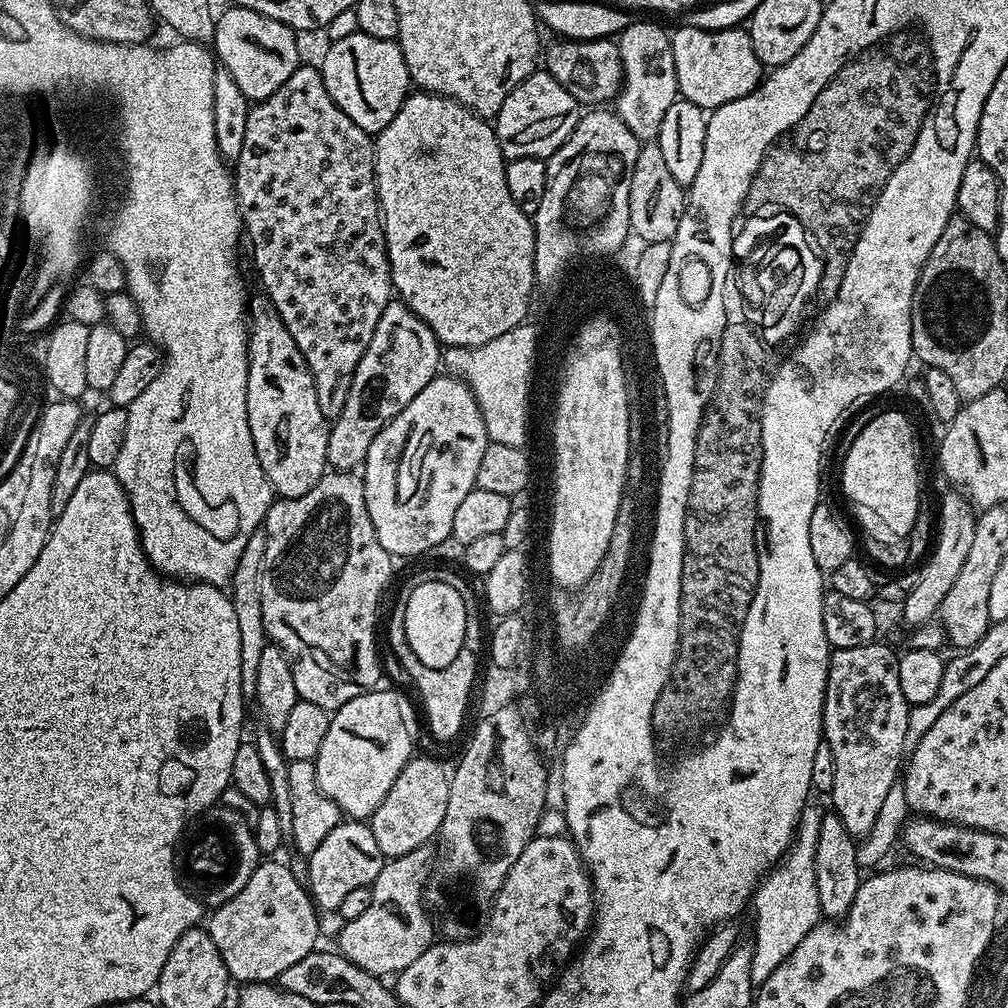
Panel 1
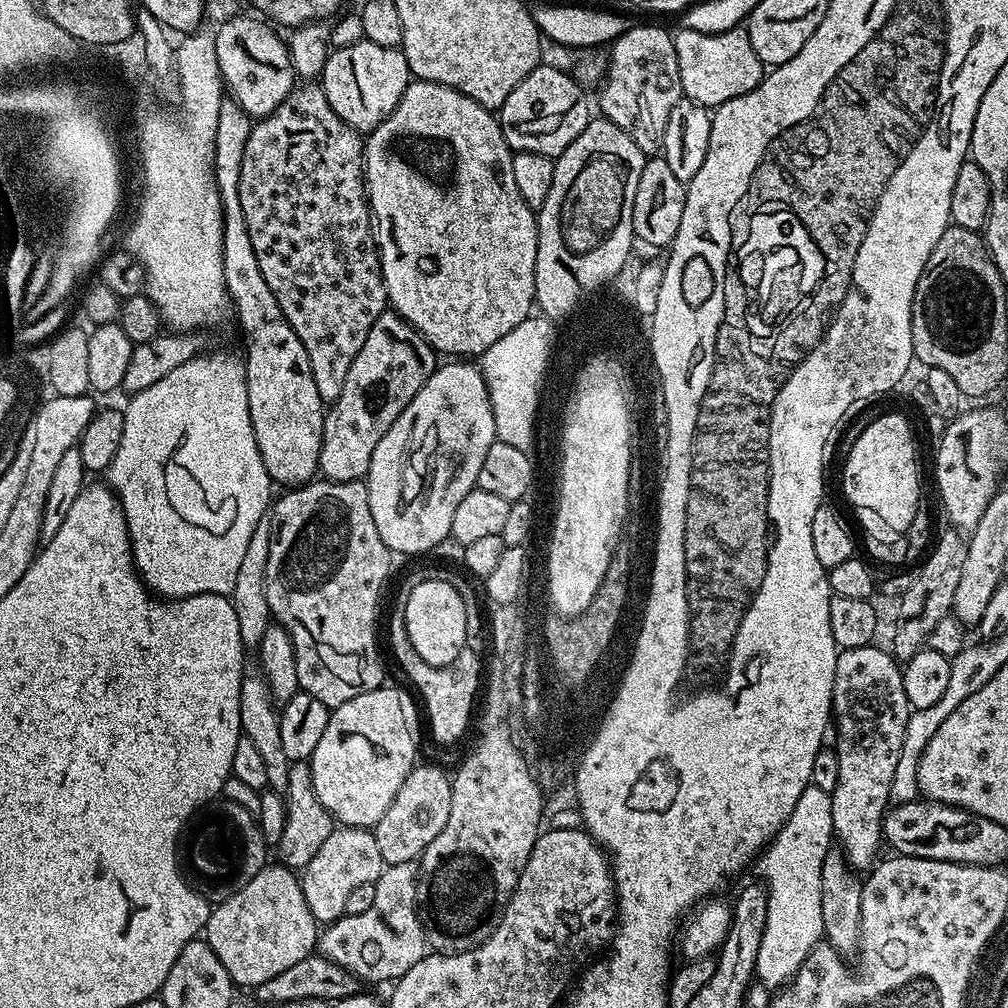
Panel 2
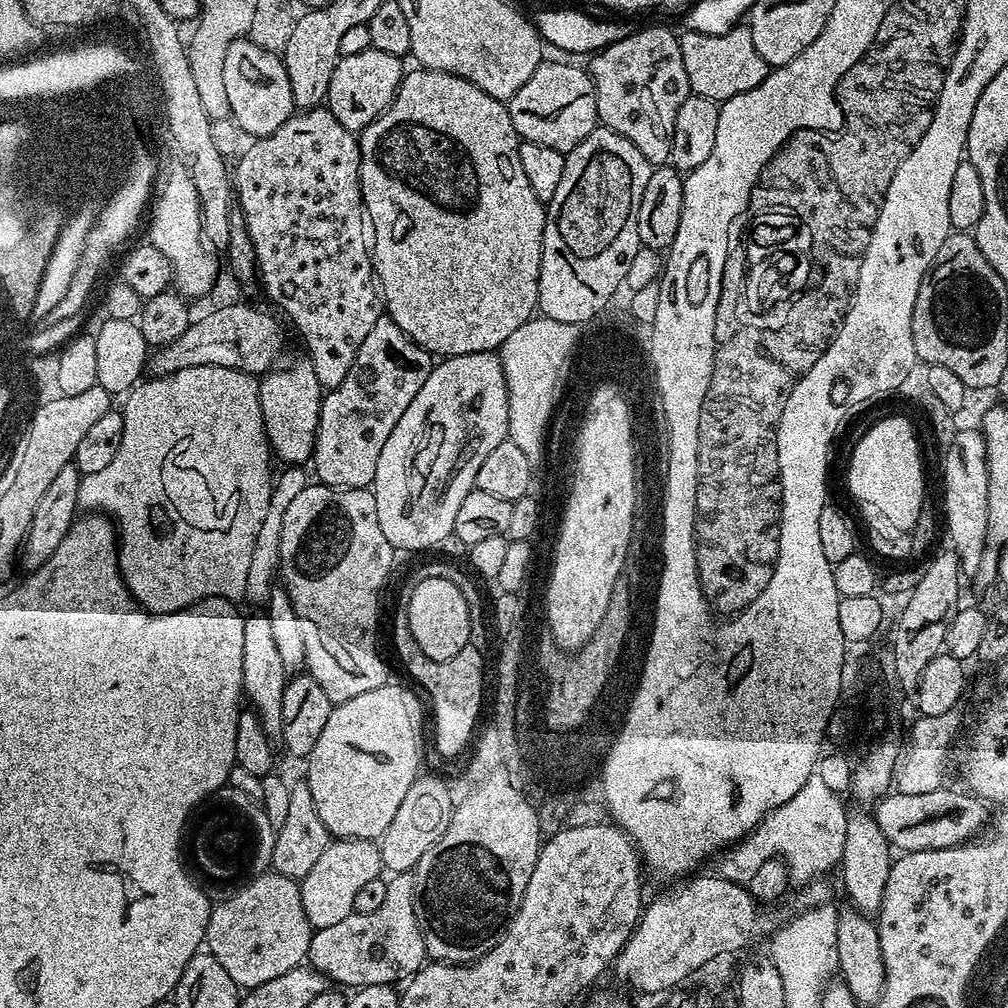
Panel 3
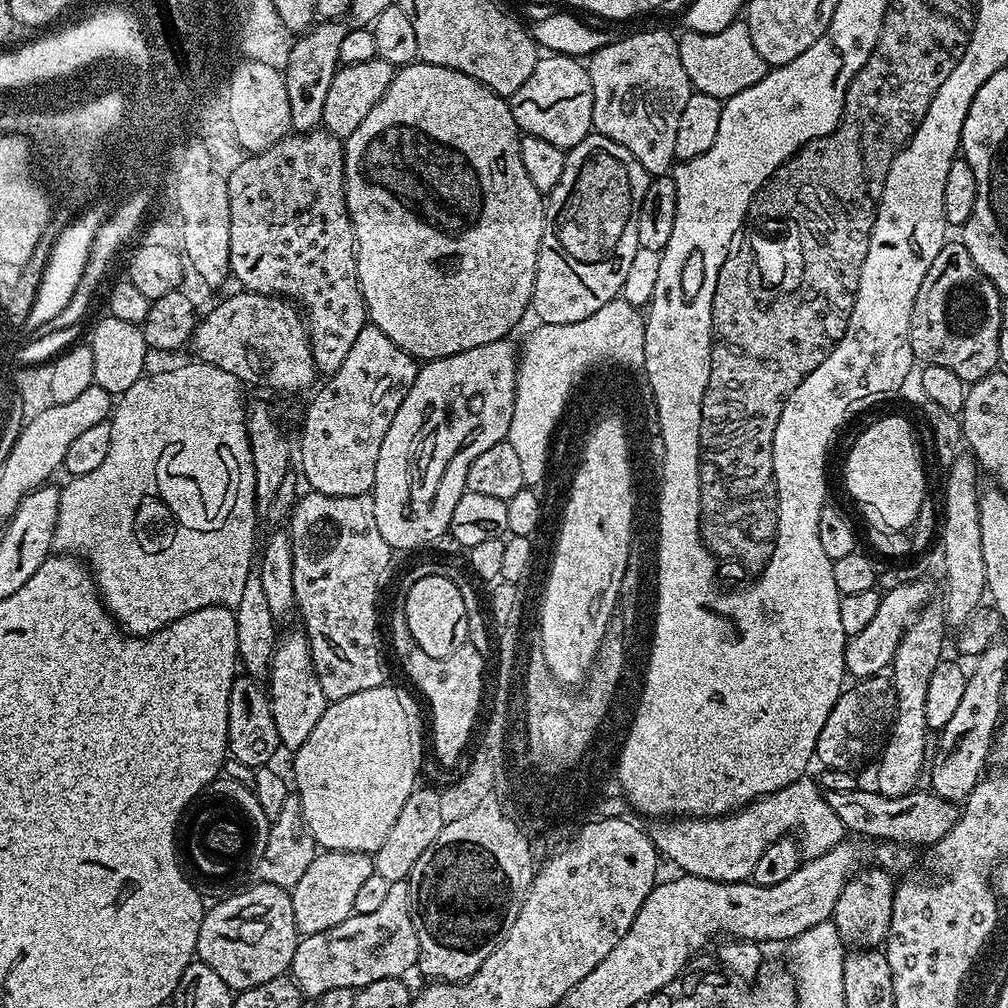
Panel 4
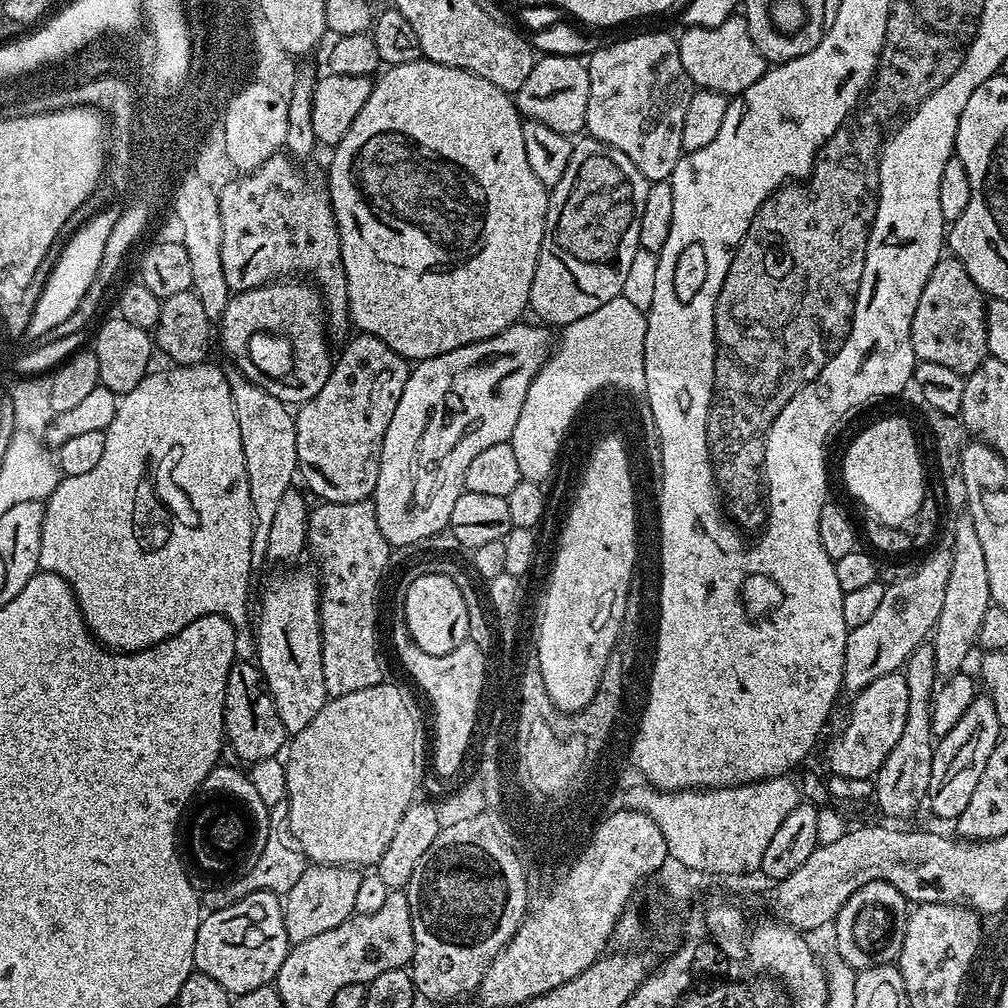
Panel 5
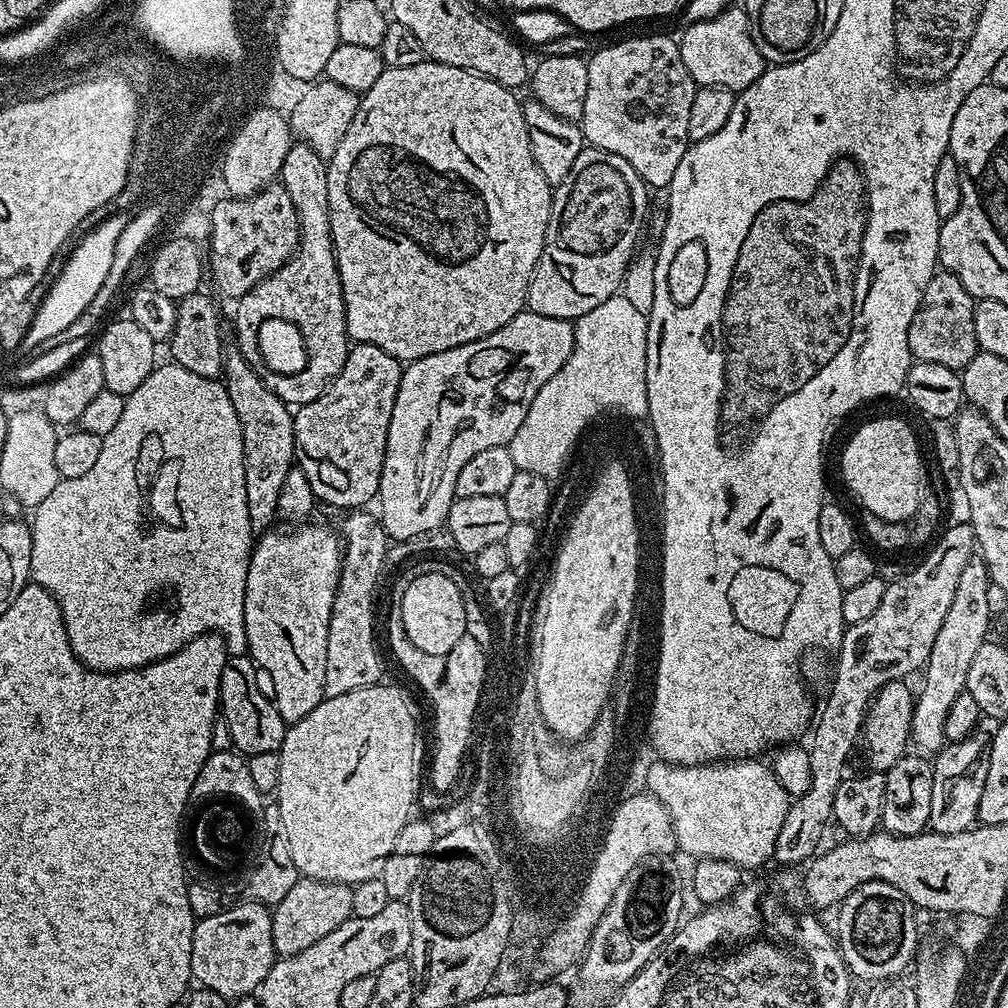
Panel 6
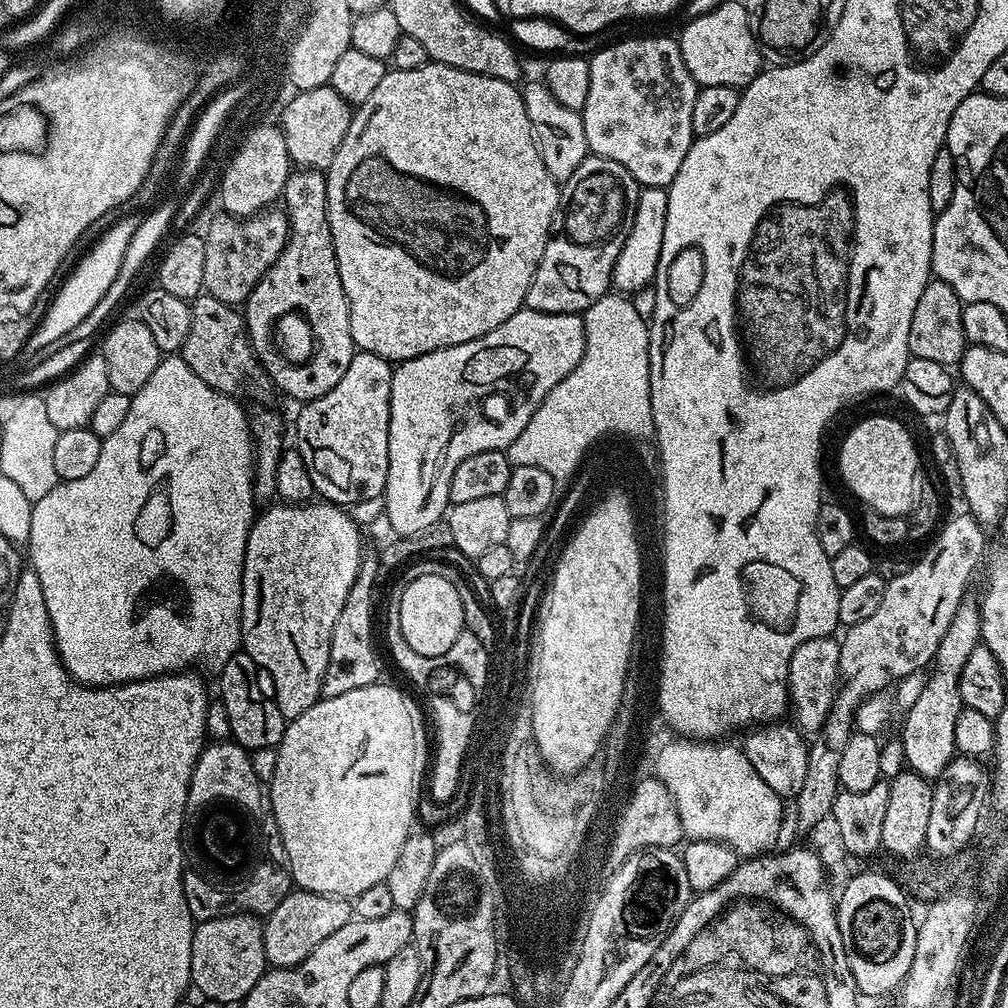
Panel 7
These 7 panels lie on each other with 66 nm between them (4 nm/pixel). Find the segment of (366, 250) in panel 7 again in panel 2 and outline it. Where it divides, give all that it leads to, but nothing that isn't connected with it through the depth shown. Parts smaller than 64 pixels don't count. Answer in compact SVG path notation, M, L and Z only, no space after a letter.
M413 79L406 86L398 106L378 127L367 133L364 140L364 183L368 190L368 206L374 221L374 239L380 253L380 273L384 279L384 289L388 295L391 311L422 333L426 342L438 354L448 358L479 358L502 334L510 334L527 316L533 315L536 302L536 283L534 266L538 254L537 213L518 194L518 185L514 182L513 151L508 147L506 138L500 129L500 121L493 109L484 108L474 98L462 94L445 84L429 80Z

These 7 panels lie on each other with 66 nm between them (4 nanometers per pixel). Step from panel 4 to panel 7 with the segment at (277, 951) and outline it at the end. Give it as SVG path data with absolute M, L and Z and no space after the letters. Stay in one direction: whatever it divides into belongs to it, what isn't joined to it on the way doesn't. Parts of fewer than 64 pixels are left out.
M237 911L236 916L232 915L225 914L213 920L199 921L192 934L192 949L190 950L191 987L197 988L204 1000L222 1002L225 1006L239 1005L244 995L258 982L258 978L264 976L268 964L264 949L263 923L247 912Z

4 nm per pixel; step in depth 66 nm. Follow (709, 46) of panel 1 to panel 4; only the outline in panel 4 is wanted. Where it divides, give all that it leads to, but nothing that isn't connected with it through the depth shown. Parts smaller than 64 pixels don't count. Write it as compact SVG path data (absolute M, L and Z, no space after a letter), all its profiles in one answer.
M735 22L717 33L685 31L679 37L682 66L690 78L693 89L710 94L720 101L754 86L770 71L770 65L754 50L754 38L750 38L747 23Z

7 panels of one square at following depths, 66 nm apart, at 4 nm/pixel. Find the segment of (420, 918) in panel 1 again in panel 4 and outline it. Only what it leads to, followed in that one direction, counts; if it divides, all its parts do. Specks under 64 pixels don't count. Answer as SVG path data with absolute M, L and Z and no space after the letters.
M394 880L379 910L373 910L371 914L365 916L350 915L330 930L322 930L318 934L303 937L294 950L290 976L305 997L315 998L326 994L326 990L334 990L334 986L346 986L359 990L366 987L368 983L377 982L378 979L407 977L407 972L417 967L419 958L420 947L410 914L408 881Z

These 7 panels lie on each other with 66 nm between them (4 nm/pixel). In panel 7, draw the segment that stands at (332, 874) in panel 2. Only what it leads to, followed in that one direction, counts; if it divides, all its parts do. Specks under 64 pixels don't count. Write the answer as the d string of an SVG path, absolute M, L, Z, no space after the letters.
M293 890L263 921L264 949L272 968L292 968L302 962L330 934L342 930L354 918L354 908L345 897Z

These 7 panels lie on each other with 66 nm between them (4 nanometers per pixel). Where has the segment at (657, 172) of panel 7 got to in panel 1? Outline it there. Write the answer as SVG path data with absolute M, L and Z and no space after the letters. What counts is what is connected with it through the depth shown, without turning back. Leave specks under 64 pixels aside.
M637 19L618 36L624 82L614 101L614 111L641 142L659 137L662 118L678 98L678 74L674 74L674 50L669 29L648 20Z

